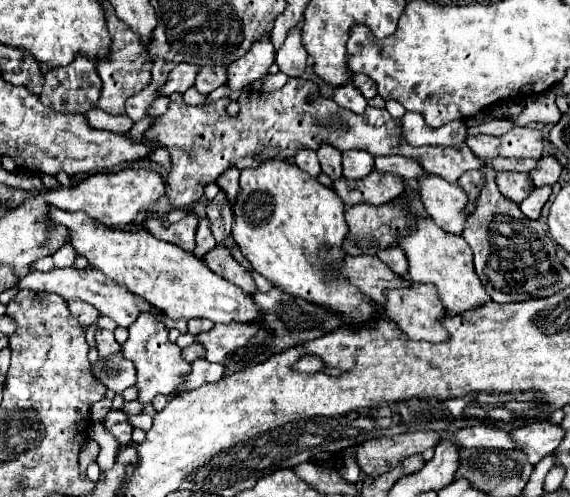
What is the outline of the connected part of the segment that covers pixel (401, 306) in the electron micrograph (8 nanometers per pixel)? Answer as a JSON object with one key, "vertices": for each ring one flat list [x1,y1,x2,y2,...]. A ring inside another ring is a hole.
{"vertices":[[407,280,409,286,397,288,397,290,387,290,387,302,385,302,385,314,397,324,401,332,405,332,411,340,427,340,427,342,443,342,447,340,445,328,441,326,441,316,445,316,445,306,441,304,437,296,437,288,433,284,421,284]]}

